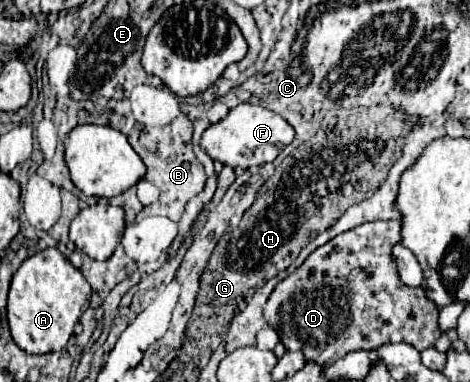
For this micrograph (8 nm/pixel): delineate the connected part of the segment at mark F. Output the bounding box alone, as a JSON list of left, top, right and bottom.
[200,104,294,168]

